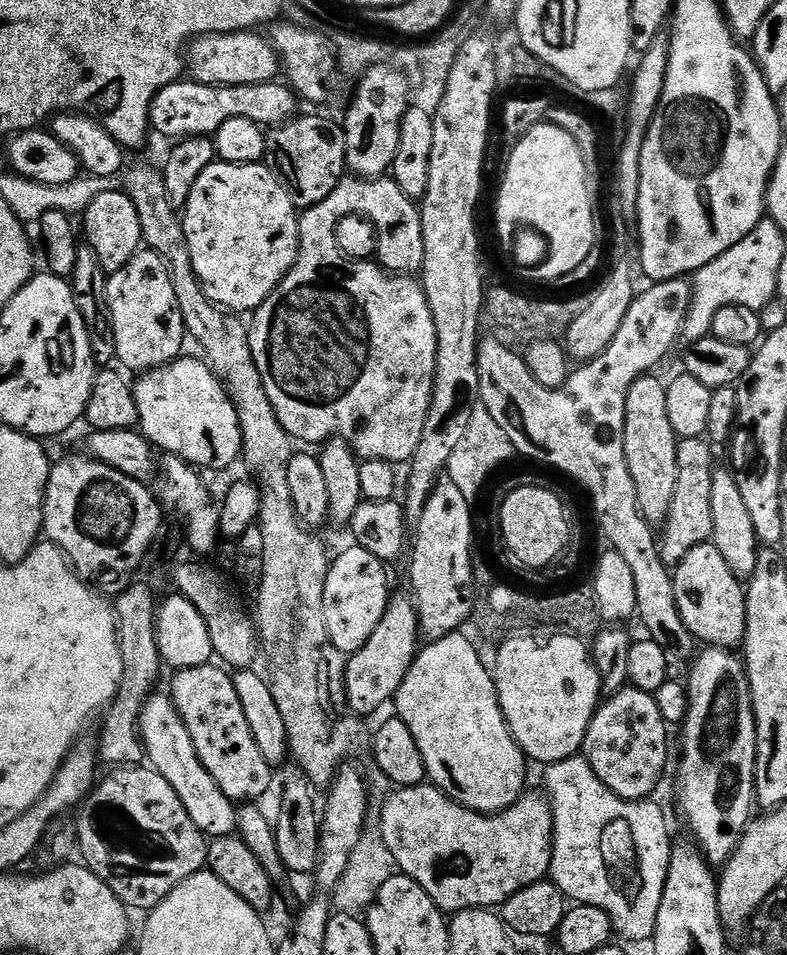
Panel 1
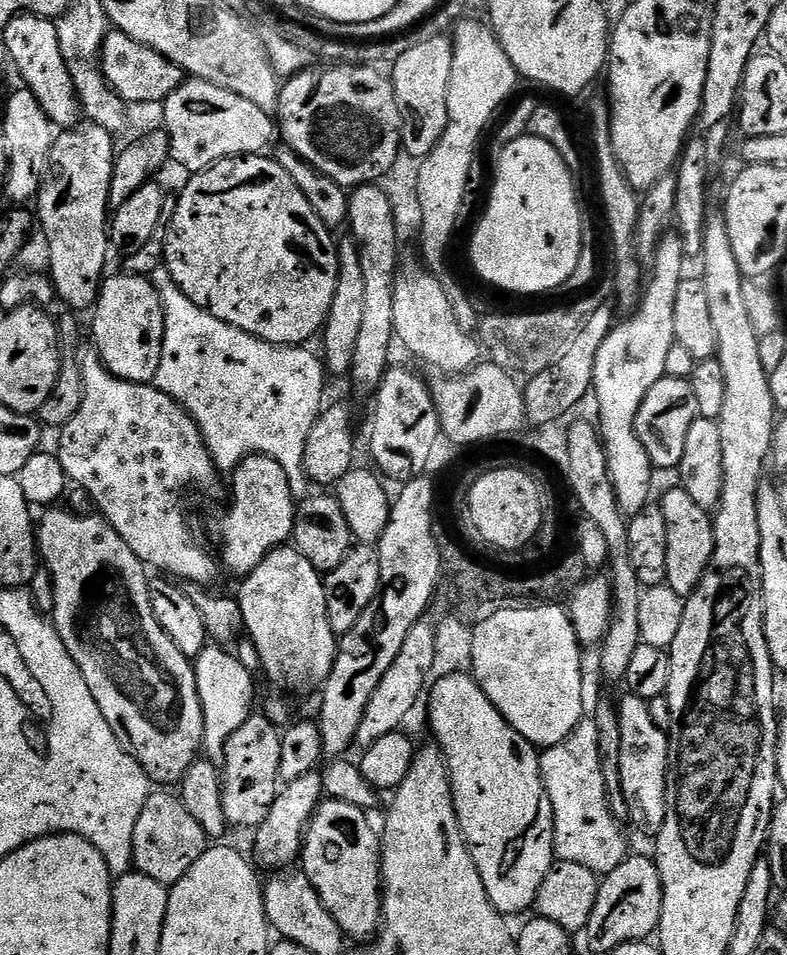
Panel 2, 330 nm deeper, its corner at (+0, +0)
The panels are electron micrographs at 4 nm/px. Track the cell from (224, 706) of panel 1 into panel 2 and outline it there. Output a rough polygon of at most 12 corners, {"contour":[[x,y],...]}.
{"contour":[[252,714],[226,742],[220,794],[255,830],[280,780],[281,729]]}

